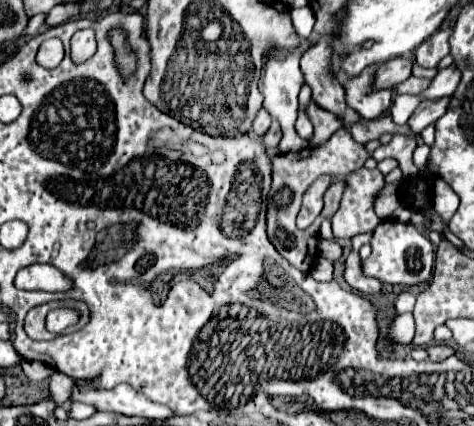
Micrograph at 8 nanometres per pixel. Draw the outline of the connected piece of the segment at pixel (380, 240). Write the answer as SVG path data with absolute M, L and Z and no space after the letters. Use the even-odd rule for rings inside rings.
M381 221L377 225L377 229L373 231L373 239L371 239L371 255L369 259L361 261L361 269L365 277L373 277L379 279L381 283L391 283L391 285L415 285L421 283L425 279L429 279L431 271L433 271L433 261L435 261L435 253L433 253L433 245L429 241L429 237L419 231L417 227L413 227L411 223L401 223L401 221ZM415 249L417 259L421 261L421 269L413 269L407 257L407 251Z

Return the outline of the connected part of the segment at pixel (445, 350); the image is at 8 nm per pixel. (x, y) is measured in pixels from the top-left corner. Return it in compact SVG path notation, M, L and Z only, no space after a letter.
M429 345L429 347L427 347L427 353L429 353L429 359L431 359L431 361L443 361L443 359L447 359L449 355L453 355L455 349L449 347L449 345Z

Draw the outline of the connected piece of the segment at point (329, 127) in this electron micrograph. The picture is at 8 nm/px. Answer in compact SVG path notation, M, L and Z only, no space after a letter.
M309 103L305 113L309 113L309 121L315 127L315 137L311 141L311 145L321 145L323 139L327 139L329 135L333 135L339 129L339 121L333 117L333 113L317 107L317 103Z

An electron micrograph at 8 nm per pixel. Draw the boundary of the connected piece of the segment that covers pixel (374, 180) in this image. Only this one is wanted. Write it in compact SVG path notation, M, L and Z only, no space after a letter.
M361 169L355 175L349 175L349 183L333 219L333 235L337 239L351 239L375 229L377 217L373 203L383 185L383 175L377 169Z

